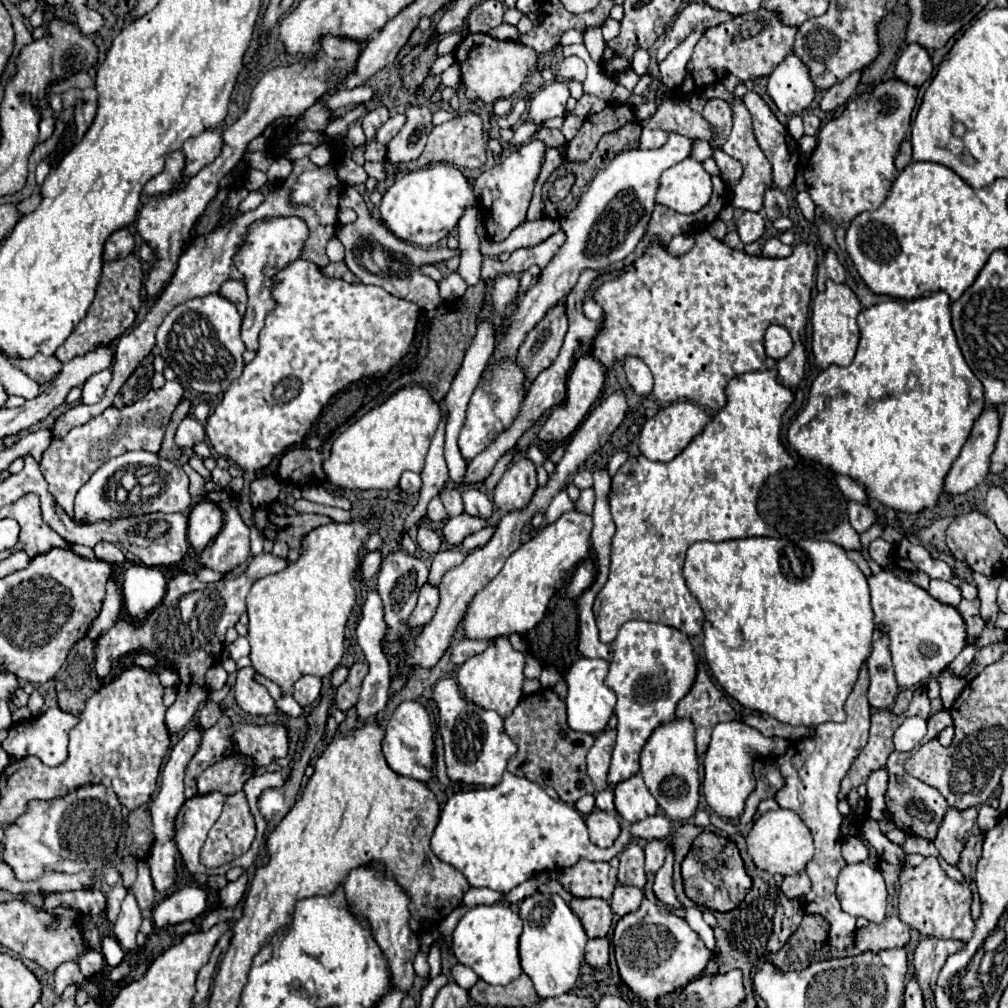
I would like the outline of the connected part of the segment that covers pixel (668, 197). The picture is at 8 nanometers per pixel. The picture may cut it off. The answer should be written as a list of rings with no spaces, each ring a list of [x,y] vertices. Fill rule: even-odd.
[[[685,158],[661,174],[657,202],[675,212],[693,214],[709,202],[711,192],[711,176],[705,172],[703,164],[693,158]]]

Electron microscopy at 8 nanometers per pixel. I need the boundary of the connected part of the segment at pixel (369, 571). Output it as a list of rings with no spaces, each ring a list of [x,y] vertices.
[[[377,550],[377,552],[369,552],[369,554],[365,556],[365,560],[363,560],[363,564],[361,564],[363,580],[375,578],[375,574],[377,574],[377,570],[379,570],[379,566],[381,566],[381,560],[383,560],[381,550]]]

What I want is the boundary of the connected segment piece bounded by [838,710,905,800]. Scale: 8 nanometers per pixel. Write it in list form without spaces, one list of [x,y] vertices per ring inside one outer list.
[[[877,710],[871,716],[871,730],[869,730],[869,742],[861,750],[853,762],[849,772],[841,781],[839,800],[847,797],[852,789],[857,789],[867,782],[869,774],[883,768],[889,752],[893,752],[893,732],[899,728],[899,724],[905,720],[905,716],[895,716],[891,710]]]

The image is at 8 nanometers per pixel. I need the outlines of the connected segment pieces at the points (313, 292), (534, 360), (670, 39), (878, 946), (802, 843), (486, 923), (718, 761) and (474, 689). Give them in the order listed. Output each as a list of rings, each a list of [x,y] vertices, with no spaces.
[[[297,260],[293,262],[287,270],[279,272],[275,276],[275,286],[273,286],[273,298],[277,300],[277,308],[267,316],[265,320],[265,328],[261,330],[259,334],[259,350],[257,350],[257,356],[253,362],[249,362],[243,370],[243,374],[227,388],[227,392],[223,394],[223,400],[221,404],[215,408],[215,412],[207,418],[207,426],[205,426],[205,434],[207,434],[207,440],[209,444],[213,446],[213,450],[219,454],[219,456],[225,456],[229,460],[233,460],[241,470],[245,472],[255,472],[255,470],[261,470],[265,468],[277,454],[285,452],[289,446],[301,442],[305,438],[305,434],[311,430],[311,426],[315,424],[317,416],[321,414],[323,406],[339,392],[343,390],[345,386],[349,386],[351,382],[355,380],[361,380],[365,376],[375,376],[375,374],[383,374],[387,372],[391,366],[395,366],[409,350],[409,346],[412,345],[415,329],[417,324],[417,316],[419,316],[419,308],[417,304],[409,302],[409,300],[403,300],[403,298],[397,298],[389,292],[385,292],[383,288],[379,286],[365,286],[365,284],[349,284],[345,280],[337,280],[337,278],[327,278],[323,276],[323,272],[319,270],[319,266],[315,266],[313,262],[309,260]]]
[[[565,306],[551,308],[545,314],[545,318],[529,332],[515,358],[515,364],[525,372],[525,384],[531,384],[537,378],[537,374],[551,366],[551,362],[559,354],[565,332]]]
[[[691,2],[691,4],[677,16],[677,20],[673,22],[671,32],[665,36],[663,44],[661,44],[659,50],[657,50],[657,60],[659,60],[659,62],[665,60],[665,56],[667,56],[677,44],[681,44],[691,32],[717,26],[717,24],[721,24],[721,22],[725,22],[725,20],[731,20],[731,18],[733,18],[733,16],[731,16],[729,12],[711,8],[707,2]]]
[[[887,916],[881,924],[873,922],[857,930],[855,946],[861,952],[881,952],[889,948],[901,948],[909,942],[909,926],[897,916]]]
[[[771,810],[763,814],[747,834],[747,852],[753,858],[755,866],[771,874],[797,876],[801,874],[813,858],[813,838],[803,820],[789,810]]]
[[[495,902],[491,906],[475,906],[459,920],[453,932],[453,952],[461,964],[473,968],[477,976],[487,984],[505,986],[517,980],[517,976],[521,976],[523,972],[519,964],[521,932],[523,932],[521,918],[509,908],[509,904]]]
[[[721,722],[713,728],[711,744],[707,748],[703,766],[705,766],[705,778],[703,778],[703,794],[709,804],[709,808],[721,816],[721,818],[739,818],[745,808],[747,796],[755,788],[755,776],[753,776],[753,758],[755,754],[781,754],[789,746],[783,738],[767,738],[759,730],[747,726],[745,722]]]
[[[497,636],[481,654],[471,656],[465,664],[457,668],[457,682],[463,688],[467,700],[473,700],[473,704],[481,704],[481,708],[495,710],[499,716],[507,718],[519,704],[523,694],[521,692],[525,680],[523,668],[525,668],[525,654],[517,652],[507,636]]]

